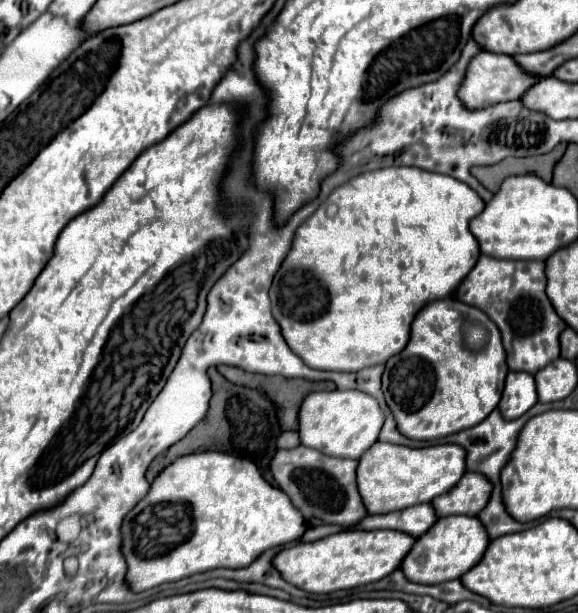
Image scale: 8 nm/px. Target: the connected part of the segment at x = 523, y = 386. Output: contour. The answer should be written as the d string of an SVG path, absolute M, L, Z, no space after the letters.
M510 371L504 381L502 399L498 403L498 409L504 419L516 419L524 415L534 403L538 401L534 377L528 373L514 373Z

